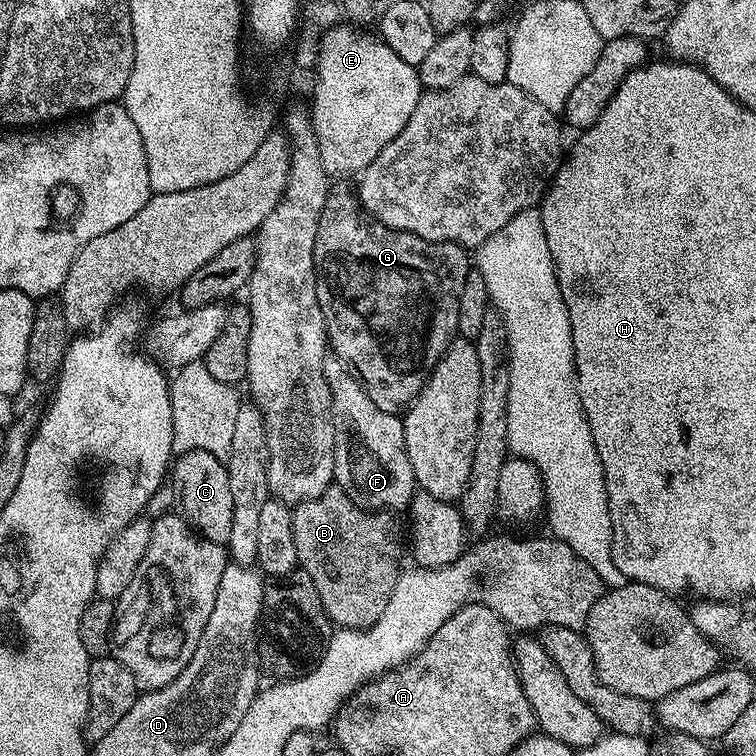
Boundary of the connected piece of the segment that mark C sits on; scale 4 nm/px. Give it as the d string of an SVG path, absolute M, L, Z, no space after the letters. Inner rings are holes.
M194 449L175 457L170 468L170 484L176 487L180 499L179 511L195 531L210 542L227 545L230 522L234 522L234 498L230 495L230 478L225 461L206 450Z

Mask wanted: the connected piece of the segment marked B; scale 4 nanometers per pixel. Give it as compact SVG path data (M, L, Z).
M335 486L318 494L318 498L304 500L292 508L299 571L310 574L328 619L337 629L370 627L382 610L386 610L386 602L390 602L390 594L402 571L400 555L406 552L405 545L400 545L400 528L392 516L395 515L388 510L369 512L367 508L360 508L342 489Z

